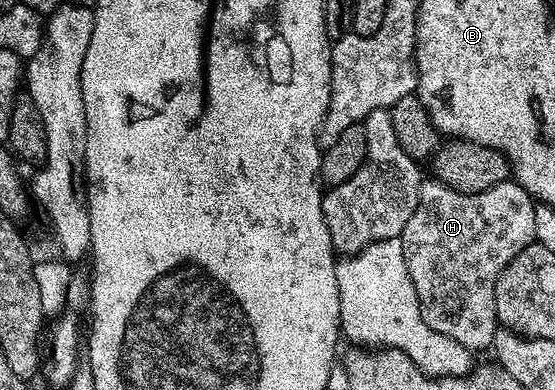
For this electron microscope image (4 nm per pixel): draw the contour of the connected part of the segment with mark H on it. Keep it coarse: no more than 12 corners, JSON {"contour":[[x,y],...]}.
{"contour":[[518,182],[422,183],[402,234],[421,316],[490,351],[495,289],[536,241]]}

